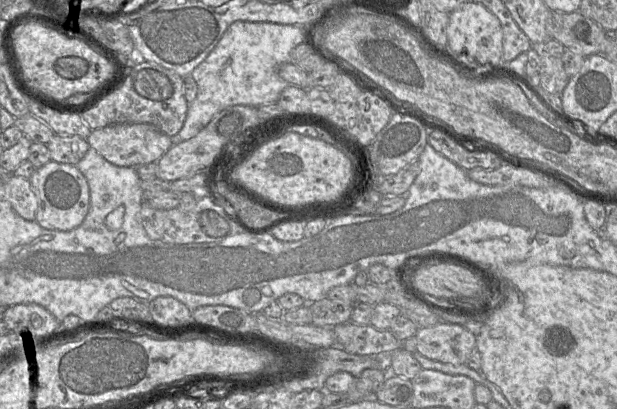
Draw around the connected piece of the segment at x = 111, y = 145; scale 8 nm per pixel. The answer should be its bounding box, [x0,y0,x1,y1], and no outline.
[86,123,172,167]

